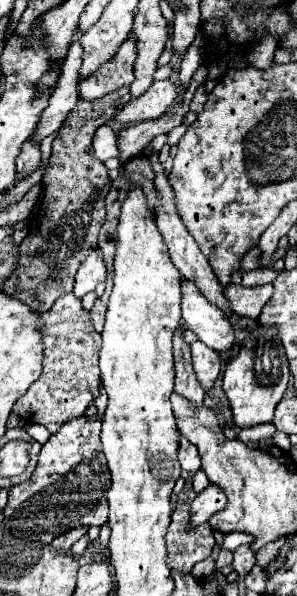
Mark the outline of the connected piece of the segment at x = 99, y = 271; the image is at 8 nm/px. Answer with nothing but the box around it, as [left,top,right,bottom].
[74,250,108,298]

